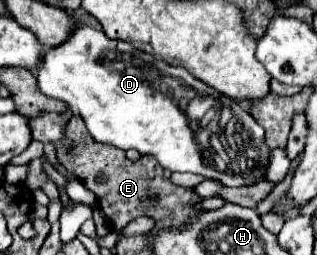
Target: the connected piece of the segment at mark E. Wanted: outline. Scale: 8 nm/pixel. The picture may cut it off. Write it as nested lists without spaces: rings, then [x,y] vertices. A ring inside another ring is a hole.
[[[74,112],[66,122],[64,136],[54,146],[58,162],[96,194],[98,206],[110,218],[114,230],[122,230],[138,216],[152,216],[158,222],[154,230],[166,226],[174,228],[186,224],[196,212],[200,212],[200,198],[194,194],[194,190],[178,188],[170,180],[166,180],[162,166],[156,164],[156,160],[150,156],[142,156],[138,162],[130,162],[122,150],[96,142],[78,112]],[[98,176],[106,176],[106,182],[96,182]]]

